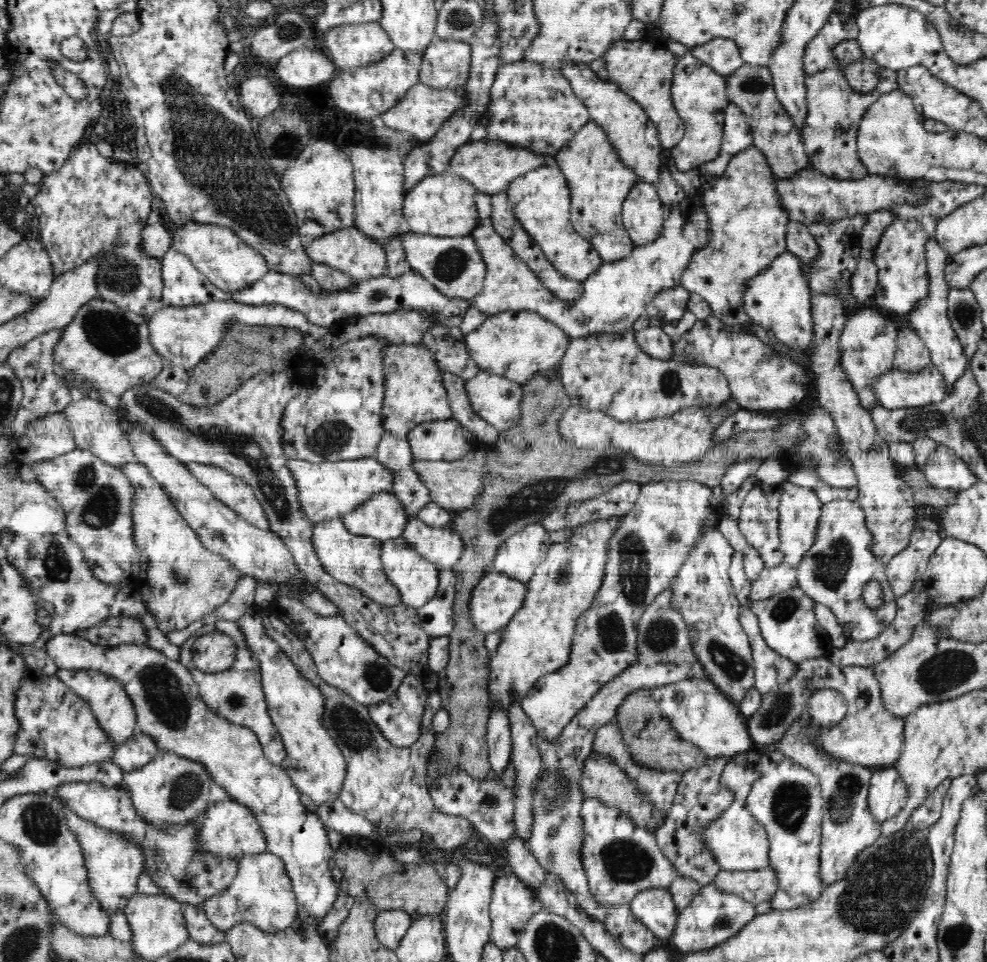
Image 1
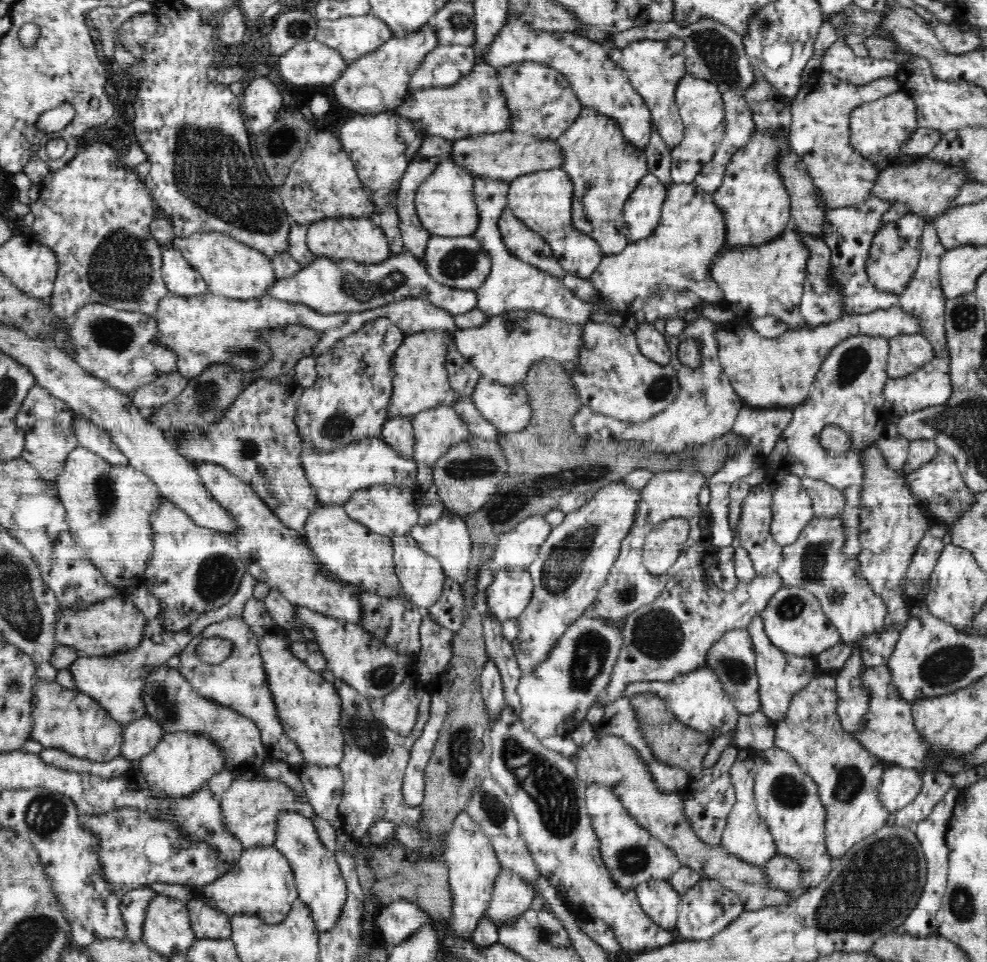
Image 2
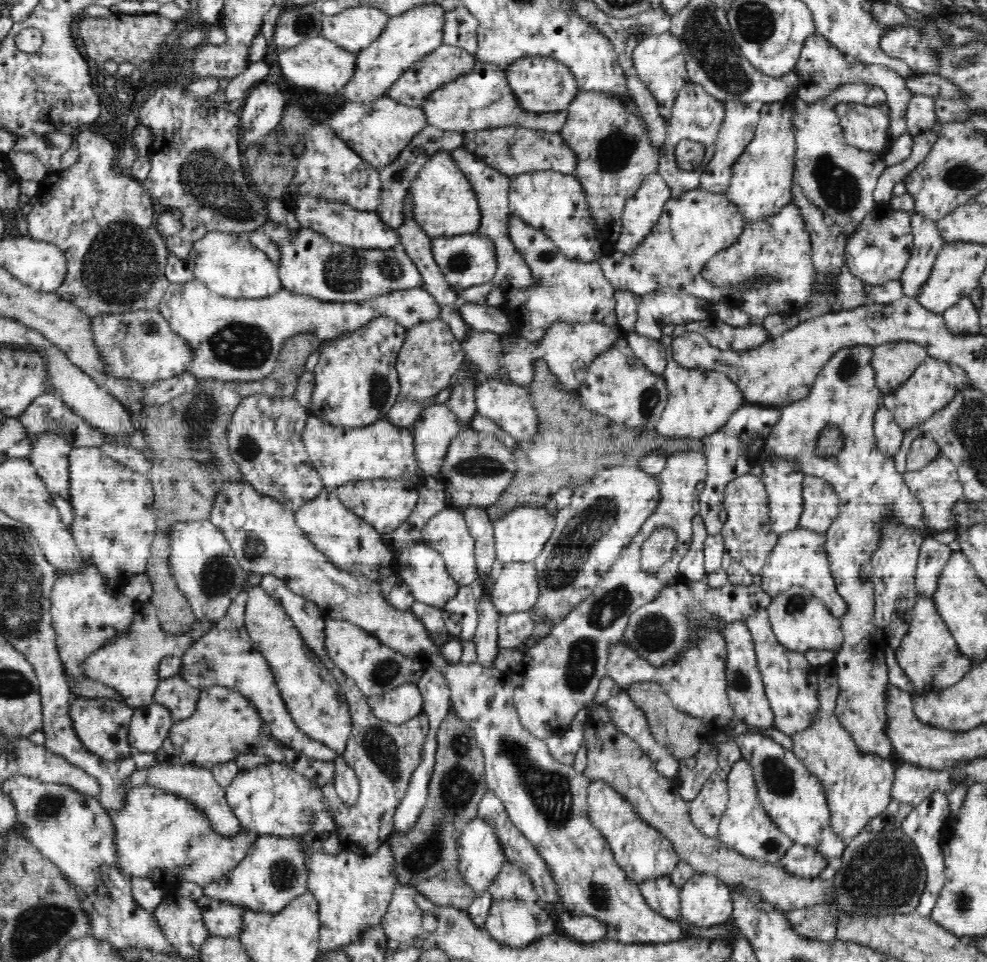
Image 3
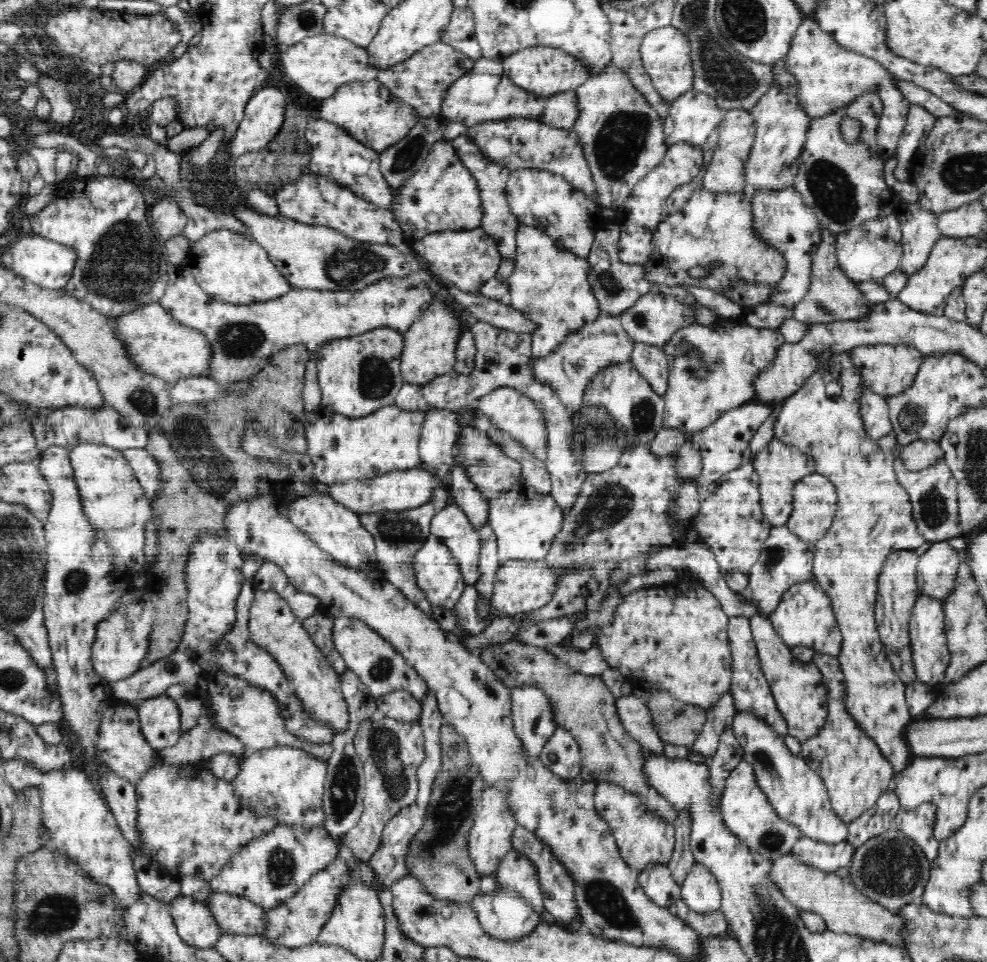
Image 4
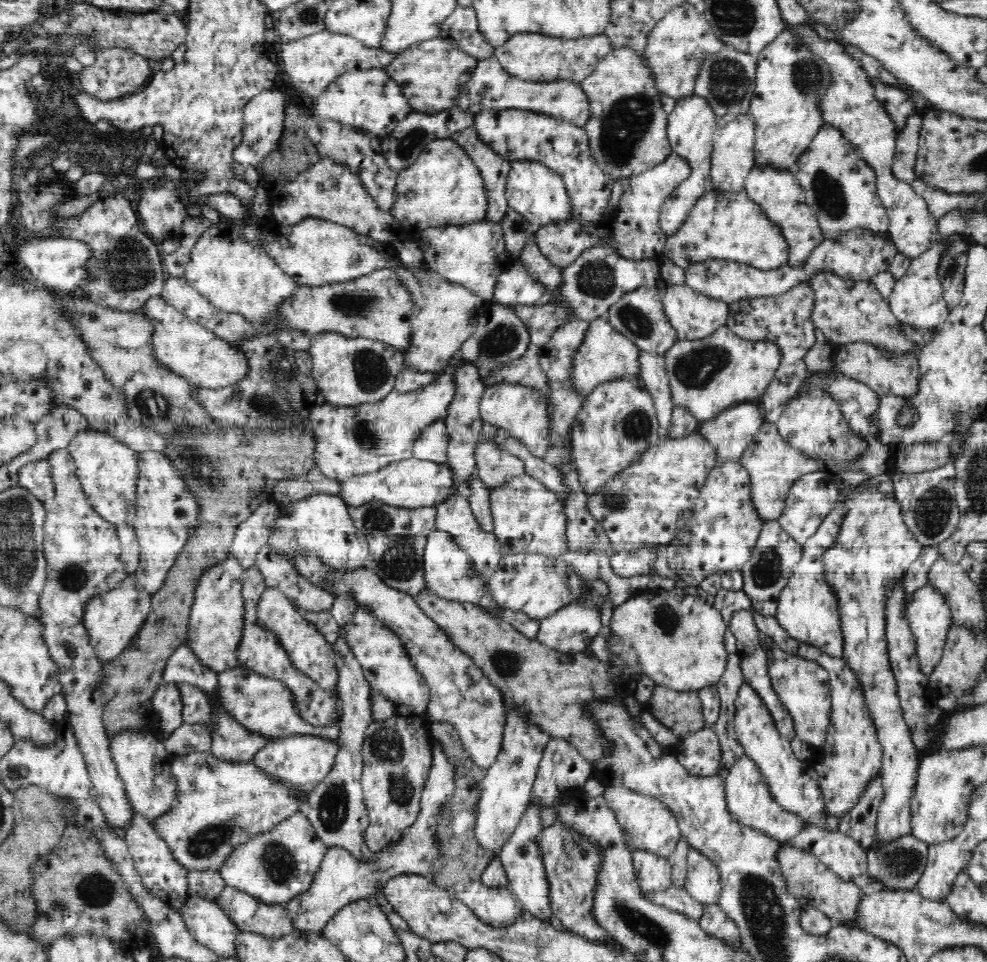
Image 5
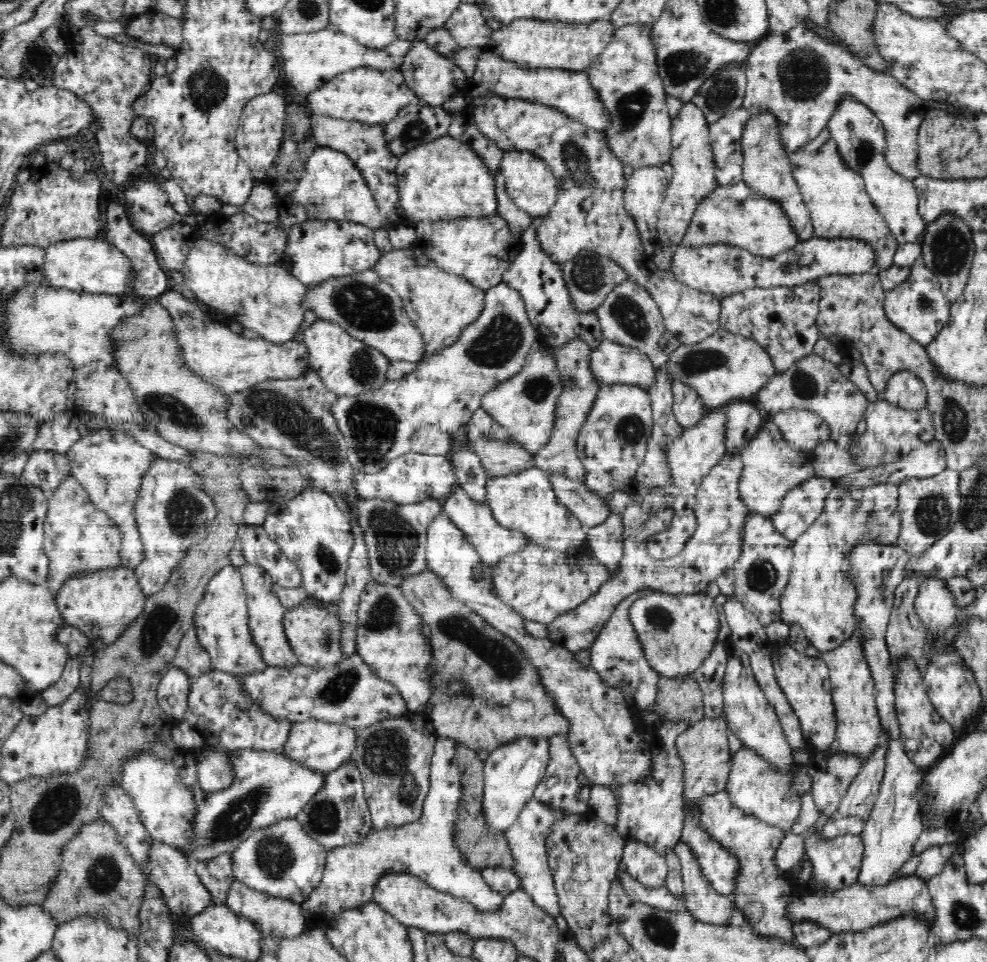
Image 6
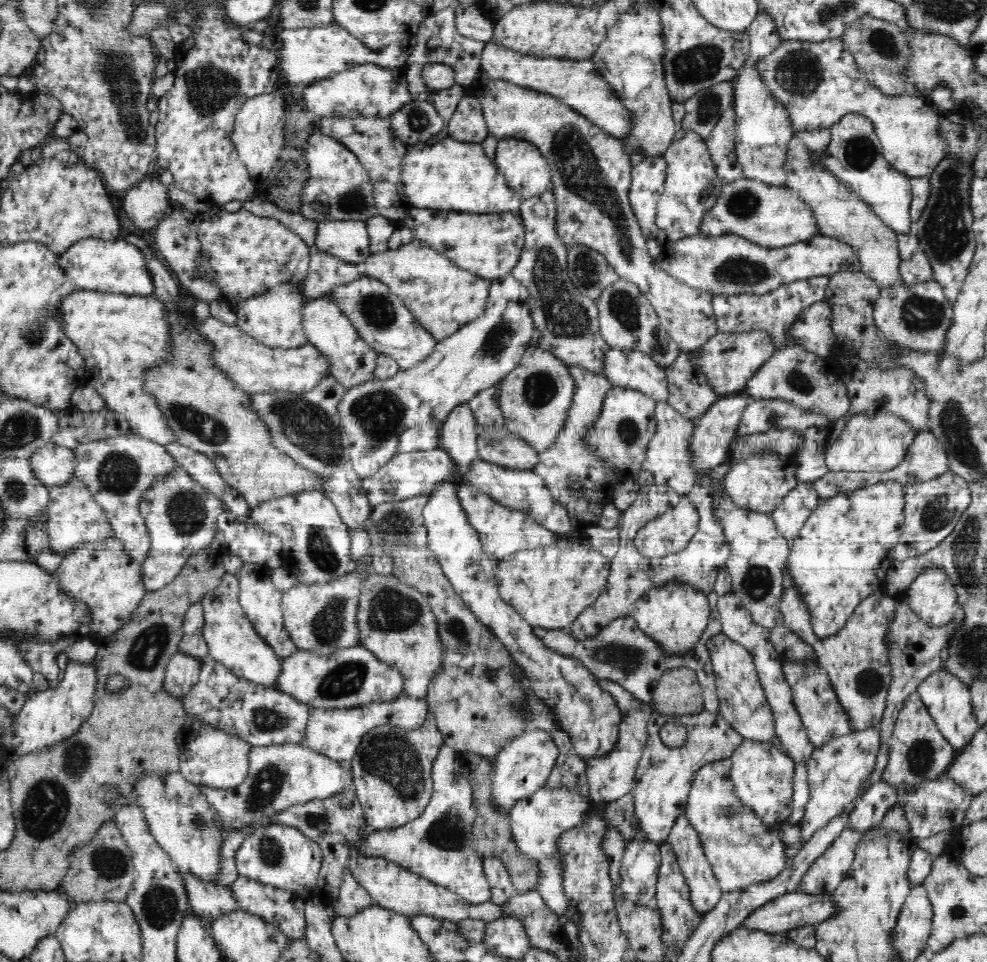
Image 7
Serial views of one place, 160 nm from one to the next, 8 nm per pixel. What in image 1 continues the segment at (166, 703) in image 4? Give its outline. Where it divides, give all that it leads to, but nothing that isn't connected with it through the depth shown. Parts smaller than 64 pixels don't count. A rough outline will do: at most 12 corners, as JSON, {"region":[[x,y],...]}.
{"region":[[136,730],[110,760],[124,773],[148,764],[158,745]]}

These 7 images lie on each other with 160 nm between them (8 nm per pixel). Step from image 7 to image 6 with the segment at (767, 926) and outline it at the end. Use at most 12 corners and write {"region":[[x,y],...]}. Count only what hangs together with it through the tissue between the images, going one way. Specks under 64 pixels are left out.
{"region":[[914,874],[794,897],[792,923],[858,932],[904,914],[936,918]]}

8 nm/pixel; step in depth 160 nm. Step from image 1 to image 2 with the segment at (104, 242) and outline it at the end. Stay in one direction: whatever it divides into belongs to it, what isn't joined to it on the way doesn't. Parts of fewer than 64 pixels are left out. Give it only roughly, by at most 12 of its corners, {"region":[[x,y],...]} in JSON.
{"region":[[110,145],[30,205],[58,259],[52,312],[154,314],[154,200]]}

